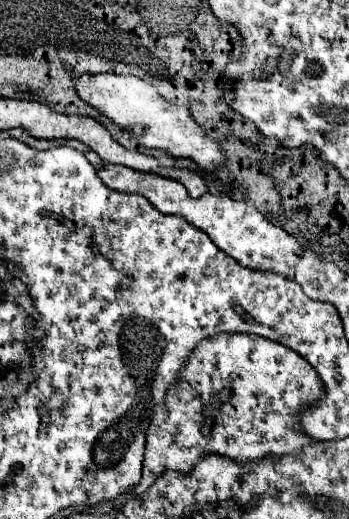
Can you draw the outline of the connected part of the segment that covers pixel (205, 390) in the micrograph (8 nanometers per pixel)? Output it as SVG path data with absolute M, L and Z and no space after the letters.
M220 333L202 339L186 361L188 363L182 365L182 373L176 379L176 385L166 391L162 403L158 403L152 411L150 425L146 431L142 481L130 491L126 491L126 495L122 495L120 501L134 495L144 495L146 489L156 481L156 477L166 469L178 469L184 473L190 471L204 453L218 453L238 463L246 463L262 459L268 453L298 453L302 445L312 443L310 437L296 429L296 411L300 411L302 407L306 407L322 395L322 381L296 351L258 335Z

